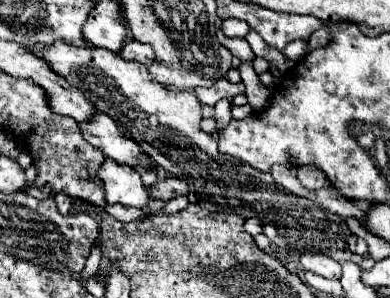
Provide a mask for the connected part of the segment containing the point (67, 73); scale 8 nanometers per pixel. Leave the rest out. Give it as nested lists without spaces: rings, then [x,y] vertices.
[[[57,40],[51,46],[37,44],[27,50],[45,60],[49,68],[71,86],[85,92],[95,108],[109,112],[117,124],[125,124],[131,138],[145,154],[175,178],[187,182],[187,198],[191,202],[213,212],[235,212],[245,218],[261,218],[265,222],[263,234],[283,250],[325,252],[341,264],[349,260],[351,230],[345,226],[343,218],[321,210],[309,198],[281,192],[271,174],[257,172],[241,162],[237,164],[231,156],[221,156],[217,152],[217,136],[203,132],[199,126],[201,104],[195,94],[185,90],[167,90],[151,78],[147,66],[127,62],[117,52],[109,52],[105,48],[79,48]]]

